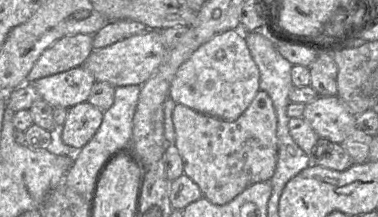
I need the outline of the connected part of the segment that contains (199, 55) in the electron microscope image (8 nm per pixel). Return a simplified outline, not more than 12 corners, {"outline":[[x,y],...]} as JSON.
{"outline":[[241,29],[202,44],[169,97],[235,121],[259,88]]}

